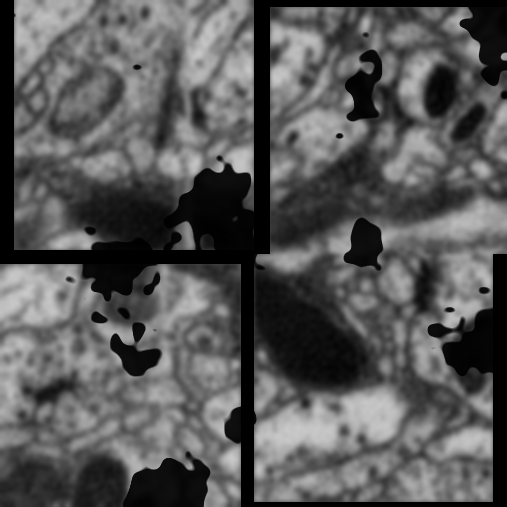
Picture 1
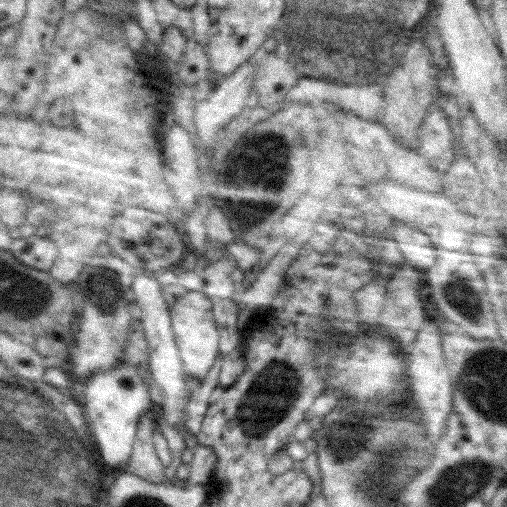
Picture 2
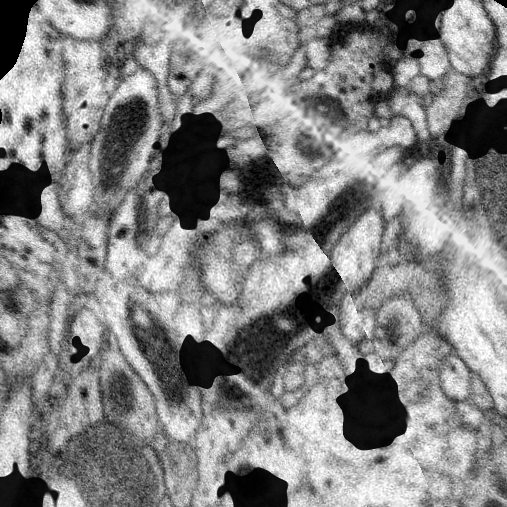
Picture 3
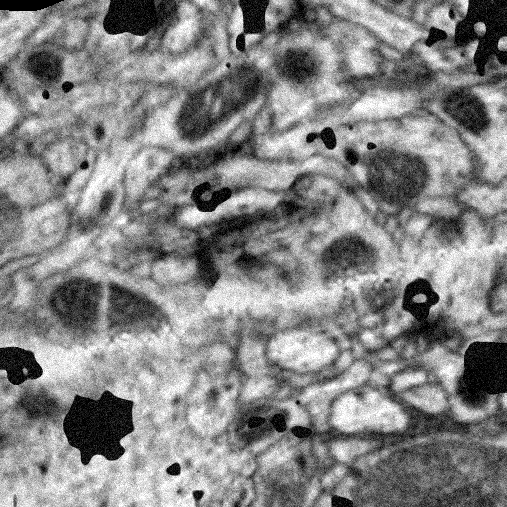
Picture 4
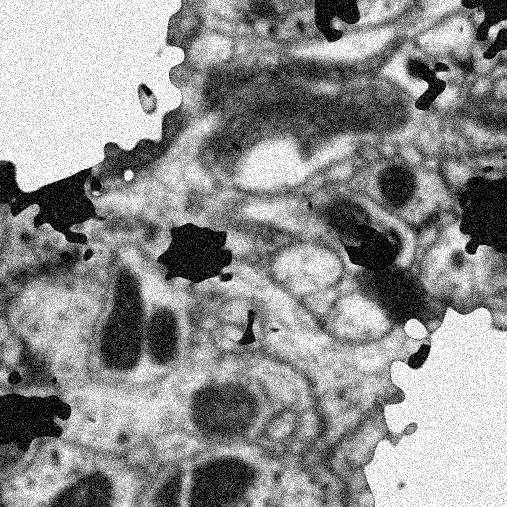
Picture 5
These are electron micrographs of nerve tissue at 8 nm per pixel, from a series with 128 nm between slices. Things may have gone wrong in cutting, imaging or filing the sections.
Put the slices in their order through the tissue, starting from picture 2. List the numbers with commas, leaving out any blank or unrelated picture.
2, 4, 3, 5, 1

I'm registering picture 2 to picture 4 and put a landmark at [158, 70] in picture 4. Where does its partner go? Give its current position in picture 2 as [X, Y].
[503, 253]

